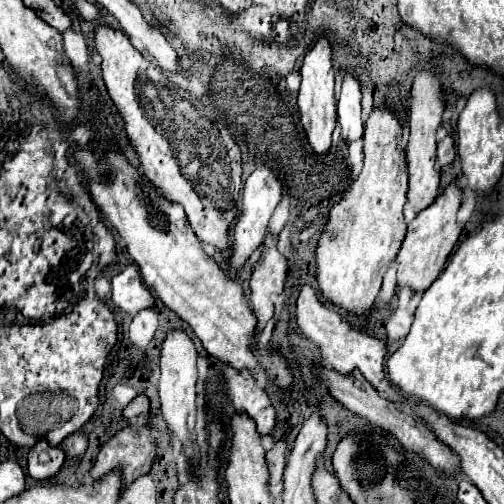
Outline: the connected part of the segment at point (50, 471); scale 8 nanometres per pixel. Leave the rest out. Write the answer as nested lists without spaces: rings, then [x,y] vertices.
[[[40,439],[28,451],[28,473],[36,481],[44,481],[54,477],[64,465],[64,451],[60,447],[48,445],[48,441]]]

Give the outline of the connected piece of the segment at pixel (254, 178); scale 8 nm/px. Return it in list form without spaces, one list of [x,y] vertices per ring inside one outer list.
[[[258,165],[252,175],[246,179],[244,189],[242,189],[242,207],[240,213],[236,217],[236,225],[234,225],[234,241],[232,241],[232,267],[240,267],[244,265],[244,261],[254,253],[254,249],[258,245],[262,245],[264,241],[264,233],[268,227],[268,221],[278,205],[278,201],[282,199],[282,183],[276,177],[276,173],[268,167],[268,165]]]

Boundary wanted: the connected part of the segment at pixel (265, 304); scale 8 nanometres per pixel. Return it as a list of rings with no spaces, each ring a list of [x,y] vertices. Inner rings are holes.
[[[268,235],[264,241],[262,261],[254,267],[250,289],[252,307],[258,317],[258,333],[264,329],[266,321],[274,315],[274,303],[284,291],[284,281],[288,273],[288,259],[278,251],[278,237]]]

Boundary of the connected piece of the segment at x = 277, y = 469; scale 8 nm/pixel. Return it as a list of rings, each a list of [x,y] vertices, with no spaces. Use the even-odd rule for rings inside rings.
[[[278,441],[276,447],[272,447],[268,453],[266,453],[266,463],[268,463],[268,469],[270,469],[270,485],[276,485],[282,481],[282,473],[284,473],[284,467],[288,463],[286,459],[286,443],[284,441]]]

